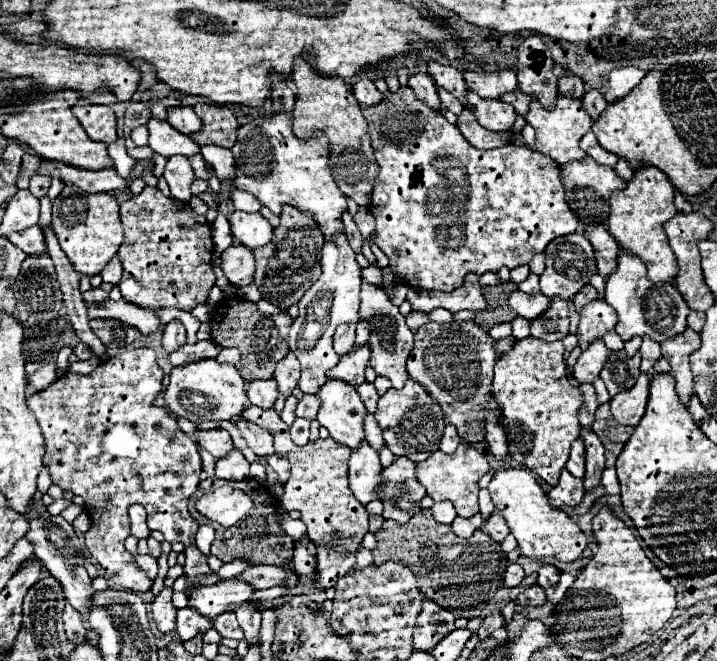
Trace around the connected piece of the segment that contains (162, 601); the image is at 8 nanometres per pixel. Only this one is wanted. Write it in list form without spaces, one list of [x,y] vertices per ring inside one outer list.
[[[166,587],[160,595],[156,595],[152,603],[152,615],[154,623],[160,633],[168,633],[176,629],[176,607],[172,605],[172,589]]]

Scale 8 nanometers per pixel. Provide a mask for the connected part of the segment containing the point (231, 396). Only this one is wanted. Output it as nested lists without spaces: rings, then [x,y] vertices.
[[[204,359],[180,369],[172,369],[170,385],[164,391],[164,401],[176,415],[186,417],[192,423],[232,421],[248,407],[246,381],[234,365],[220,365],[216,359]]]

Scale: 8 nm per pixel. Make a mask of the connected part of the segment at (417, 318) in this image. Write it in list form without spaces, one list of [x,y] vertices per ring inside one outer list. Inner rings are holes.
[[[412,311],[412,313],[406,317],[406,323],[408,323],[410,331],[416,333],[422,325],[428,323],[428,313],[424,313],[424,311]]]

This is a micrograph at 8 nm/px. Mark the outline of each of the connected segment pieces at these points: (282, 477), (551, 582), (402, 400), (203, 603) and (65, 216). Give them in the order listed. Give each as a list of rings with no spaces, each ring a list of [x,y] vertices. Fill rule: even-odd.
[[[272,455],[272,457],[268,457],[266,461],[268,461],[268,465],[278,473],[279,481],[286,483],[288,477],[290,477],[290,463],[288,463],[288,459],[278,457],[278,455]]]
[[[550,565],[540,567],[540,571],[538,571],[538,585],[540,585],[542,589],[554,587],[558,581],[560,581],[560,571],[558,571],[558,569],[554,569],[554,567],[550,567]]]
[[[408,379],[406,385],[400,391],[390,389],[386,395],[380,397],[376,421],[382,427],[386,447],[396,457],[408,457],[414,463],[420,463],[420,461],[428,459],[434,451],[438,451],[442,433],[444,433],[444,427],[446,427],[442,409],[434,401],[428,401],[426,389],[412,379]]]
[[[226,579],[216,585],[194,589],[190,595],[190,607],[204,613],[204,617],[216,617],[226,611],[228,605],[242,605],[254,593],[254,587],[240,579]]]
[[[66,185],[52,203],[52,231],[56,233],[62,251],[80,275],[98,275],[104,265],[116,255],[124,241],[122,223],[118,217],[118,201],[112,193],[84,193],[74,185]]]

